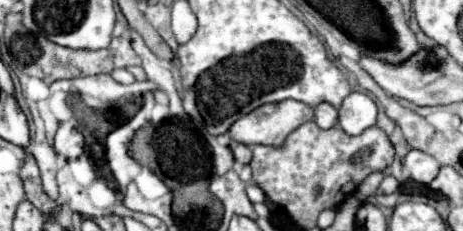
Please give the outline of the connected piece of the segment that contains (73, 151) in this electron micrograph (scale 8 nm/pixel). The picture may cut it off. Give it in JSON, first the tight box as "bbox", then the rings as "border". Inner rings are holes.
{"bbox":[55,121,84,159],"border":[[[77,121],[63,123],[55,135],[55,151],[63,159],[77,159],[81,157],[84,150],[84,137],[77,129]]]}

